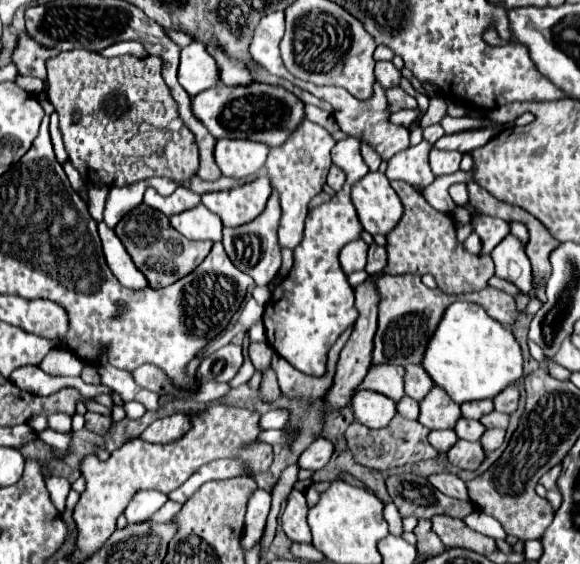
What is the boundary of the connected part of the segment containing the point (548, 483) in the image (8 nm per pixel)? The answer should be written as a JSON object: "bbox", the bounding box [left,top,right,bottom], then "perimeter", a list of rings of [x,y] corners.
{"bbox":[540,466,562,490],"perimeter":[[[554,466],[554,468],[552,468],[548,474],[544,474],[544,476],[540,478],[540,484],[542,484],[546,490],[556,488],[556,480],[558,480],[560,472],[562,472],[562,466]]]}

